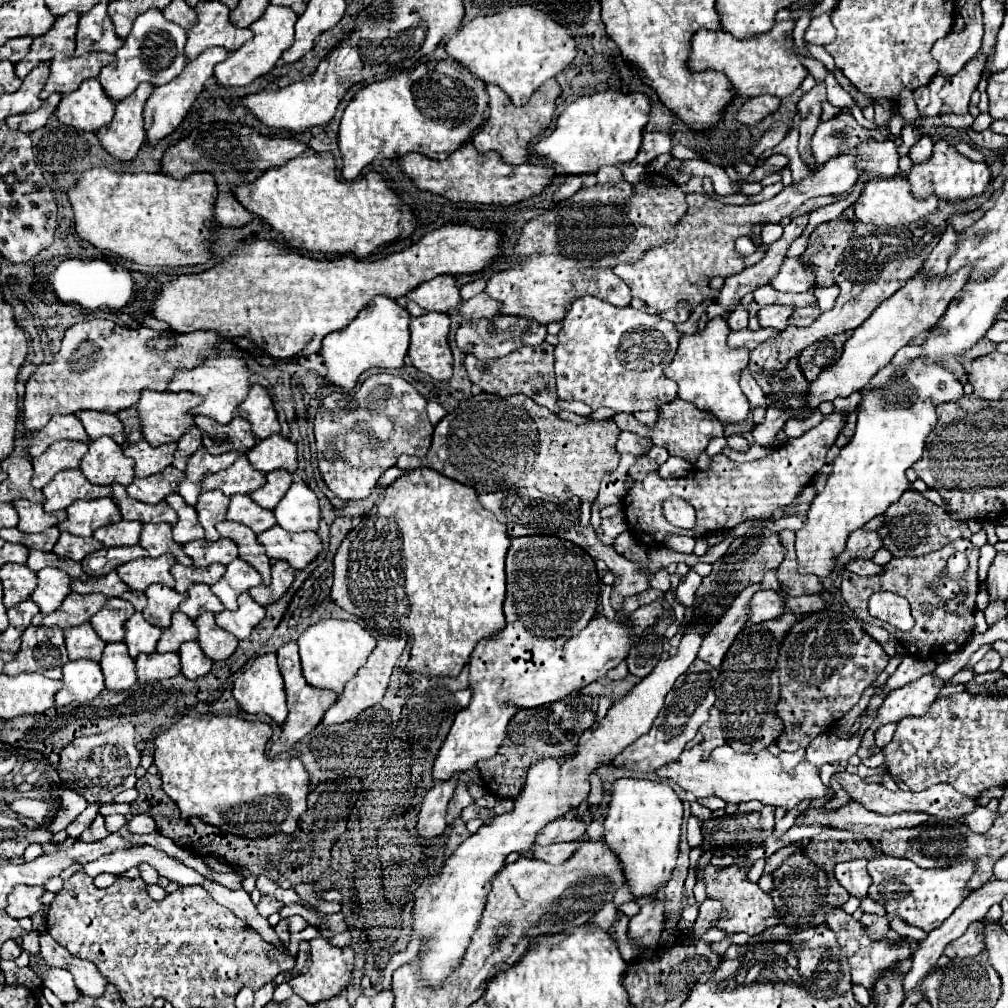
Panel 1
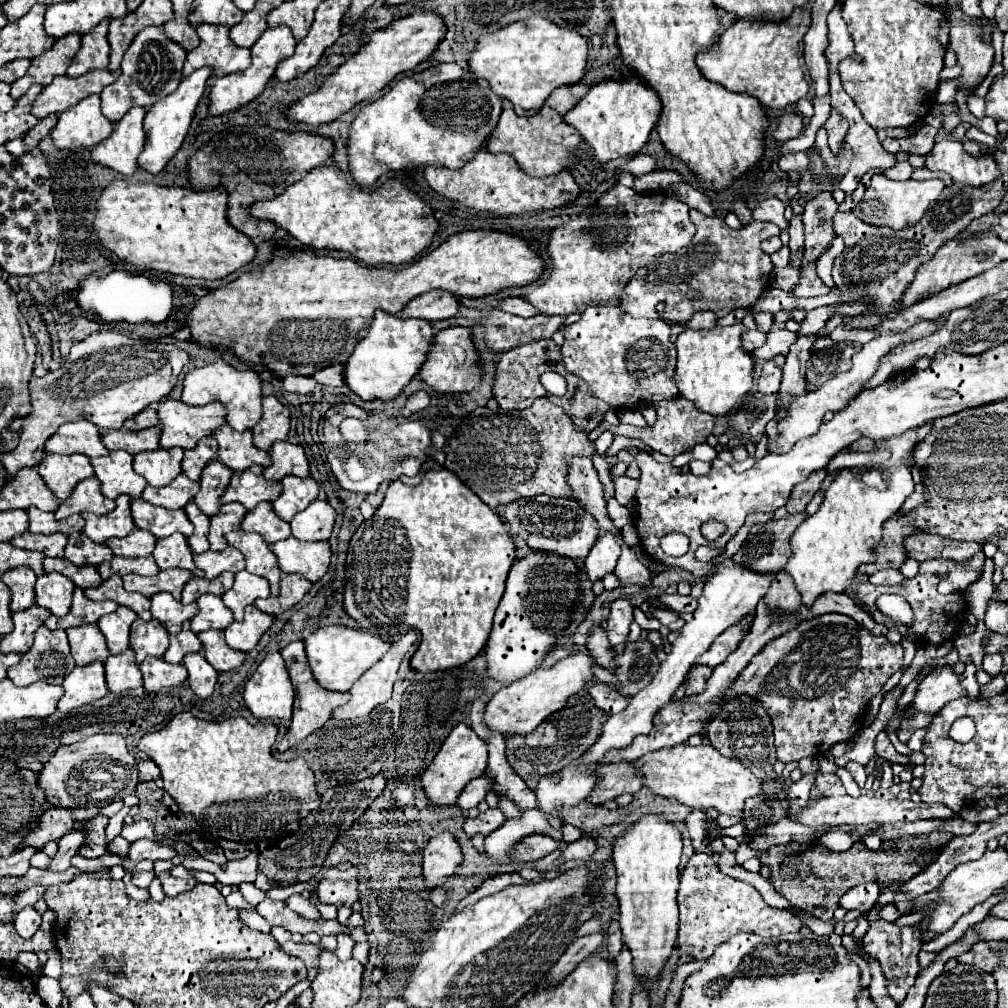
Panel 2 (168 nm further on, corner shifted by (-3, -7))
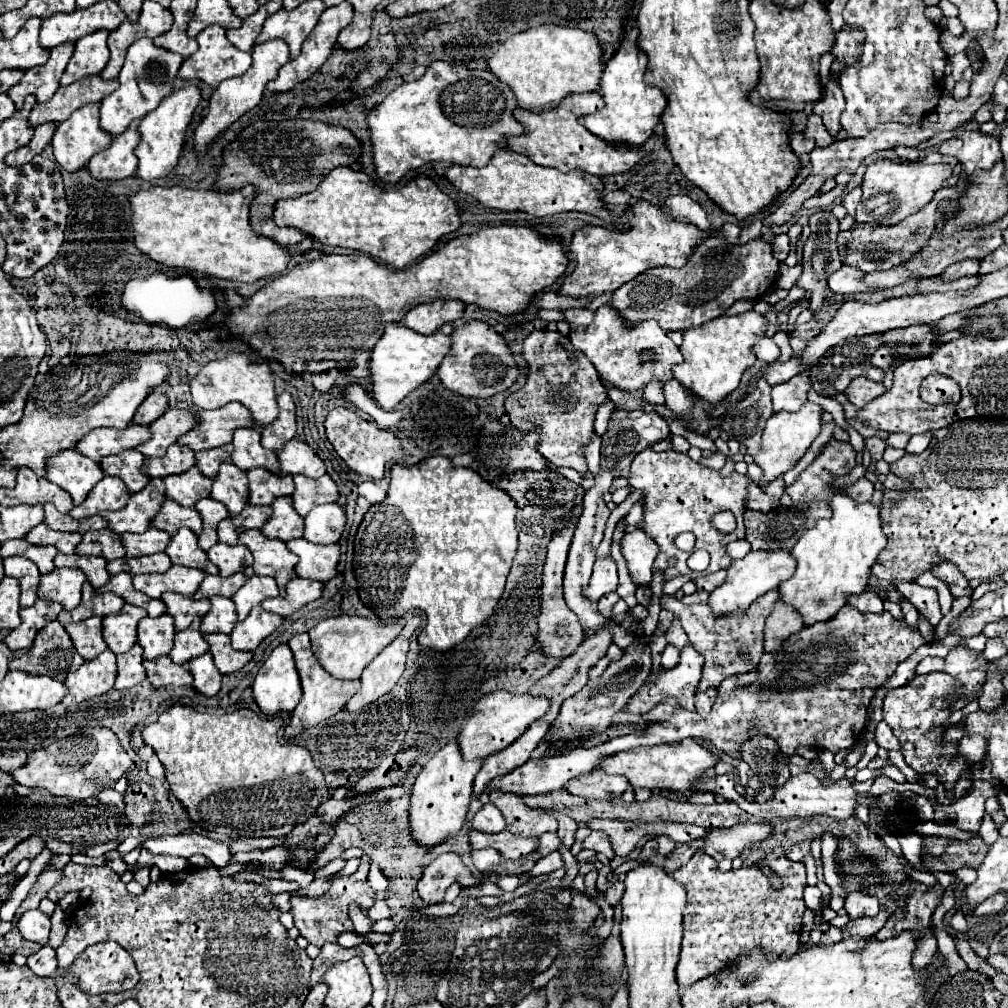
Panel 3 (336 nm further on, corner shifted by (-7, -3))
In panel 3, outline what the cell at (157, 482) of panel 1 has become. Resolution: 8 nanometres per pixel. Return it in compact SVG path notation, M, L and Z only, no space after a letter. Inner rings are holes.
M191 467L189 471L179 475L169 475L163 481L167 487L167 497L183 507L193 507L199 499L209 497L213 483L211 479L201 475L199 467Z

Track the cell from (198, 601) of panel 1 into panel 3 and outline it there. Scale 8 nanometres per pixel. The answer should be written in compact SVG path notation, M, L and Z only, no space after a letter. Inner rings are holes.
M213 597L211 599L213 609L201 619L201 633L231 633L237 623L237 611L235 603L225 597Z

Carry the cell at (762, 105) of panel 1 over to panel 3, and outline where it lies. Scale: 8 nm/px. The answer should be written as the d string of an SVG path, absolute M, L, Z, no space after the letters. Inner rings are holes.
M811 115L809 117L805 135L813 137L815 143L817 143L817 147L827 147L829 143L835 143L837 139L845 139L845 133L843 131L839 131L839 135L829 135L829 131L825 129L825 125L823 125L823 121L821 121L819 115Z

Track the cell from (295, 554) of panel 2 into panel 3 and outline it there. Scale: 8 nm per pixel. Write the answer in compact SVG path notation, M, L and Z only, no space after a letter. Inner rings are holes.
M301 537L287 541L287 547L299 557L299 563L295 567L295 573L299 577L325 583L337 575L337 563L341 555L339 545L315 545Z

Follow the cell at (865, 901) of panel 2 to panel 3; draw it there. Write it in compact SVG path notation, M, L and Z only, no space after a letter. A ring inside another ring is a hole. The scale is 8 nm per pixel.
M863 891L849 893L845 899L845 909L849 919L859 919L859 917L875 917L879 913L877 899L871 895L865 895Z

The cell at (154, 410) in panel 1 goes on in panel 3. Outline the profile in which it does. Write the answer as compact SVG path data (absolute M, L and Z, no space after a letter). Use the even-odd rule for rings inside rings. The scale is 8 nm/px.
M229 403L215 411L199 409L197 415L201 417L199 425L177 441L179 445L191 447L193 451L221 447L225 443L231 443L235 429L255 427L251 411L241 403Z

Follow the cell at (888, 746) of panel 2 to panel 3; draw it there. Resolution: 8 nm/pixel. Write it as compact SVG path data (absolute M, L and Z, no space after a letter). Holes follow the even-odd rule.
M881 721L881 723L877 725L877 729L875 729L875 741L877 741L877 745L883 747L883 749L897 749L897 751L901 749L897 737L893 735L891 727L889 727L885 721Z

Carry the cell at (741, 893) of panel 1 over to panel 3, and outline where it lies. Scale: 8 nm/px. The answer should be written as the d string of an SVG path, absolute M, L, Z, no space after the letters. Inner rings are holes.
M775 847L773 851L765 855L765 867L769 867L773 875L781 877L781 883L783 883L781 889L775 889L771 885L761 865L721 871L717 867L717 861L703 851L697 851L683 867L679 867L671 875L687 891L687 907L685 907L685 917L683 917L683 947L681 947L681 959L677 965L677 981L681 987L689 987L697 979L705 979L717 971L723 971L725 967L733 965L739 959L739 955L749 953L755 947L761 947L761 951L767 955L767 961L789 959L789 955L799 951L801 919L807 909L803 901L803 889L807 885L805 865L789 861L785 857L783 847Z

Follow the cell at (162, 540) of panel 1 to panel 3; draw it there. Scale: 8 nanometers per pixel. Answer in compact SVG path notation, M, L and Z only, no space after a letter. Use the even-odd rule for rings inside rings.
M179 529L177 535L171 537L171 543L165 549L165 553L169 555L171 563L175 563L175 565L195 567L195 569L201 569L205 573L219 575L217 567L209 561L207 553L203 549L199 549L197 535L193 531L189 531L189 529Z

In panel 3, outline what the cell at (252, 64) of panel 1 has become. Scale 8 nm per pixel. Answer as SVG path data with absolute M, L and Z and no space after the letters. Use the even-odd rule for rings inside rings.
M273 39L267 43L261 43L253 49L253 65L249 67L247 73L241 77L233 77L223 81L211 95L209 99L209 113L207 117L197 125L195 129L195 153L203 155L213 141L219 139L219 135L229 129L241 115L245 115L249 109L253 109L265 91L265 85L277 77L277 71L289 61L289 47L281 39Z

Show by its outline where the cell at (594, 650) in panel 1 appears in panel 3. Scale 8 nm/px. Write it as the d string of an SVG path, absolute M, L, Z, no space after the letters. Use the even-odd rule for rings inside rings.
M495 691L481 697L461 723L457 745L463 759L487 759L489 755L509 747L519 735L523 735L529 729L529 725L535 719L543 717L547 709L549 709L547 699L535 699L529 693L511 695L509 691Z

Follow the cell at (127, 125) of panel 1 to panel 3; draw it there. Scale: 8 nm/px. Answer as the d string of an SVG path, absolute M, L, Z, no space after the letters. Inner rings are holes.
M127 129L125 133L113 139L111 147L97 153L89 161L89 173L95 179L105 179L105 181L121 181L135 175L137 157L133 151L137 143L139 143L137 129Z

